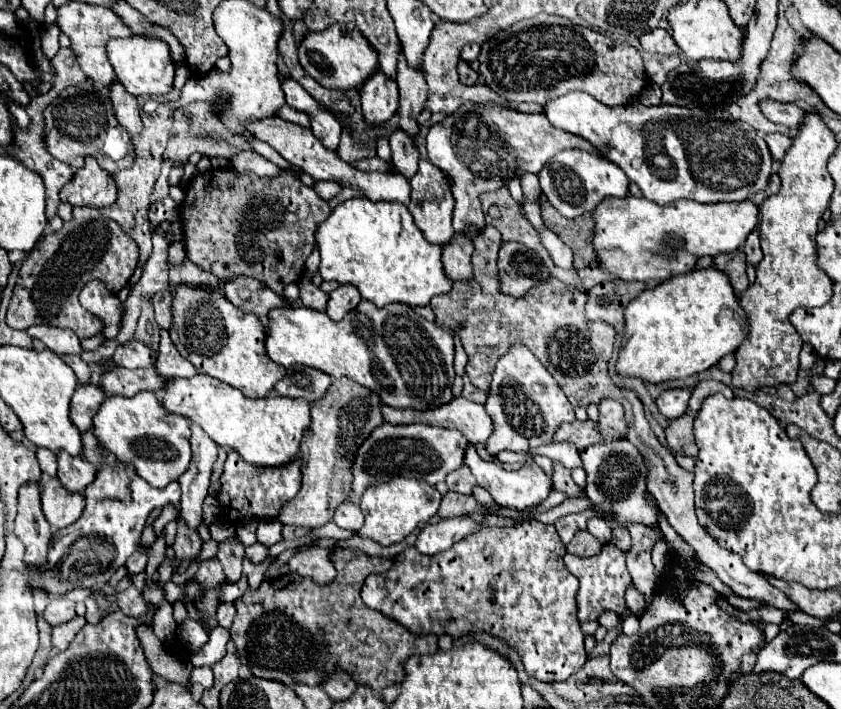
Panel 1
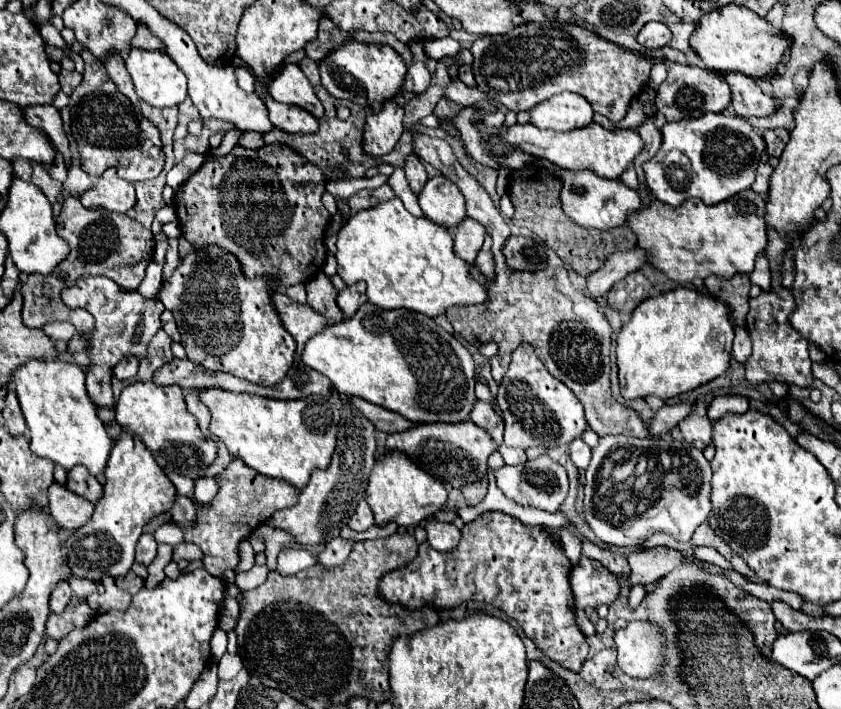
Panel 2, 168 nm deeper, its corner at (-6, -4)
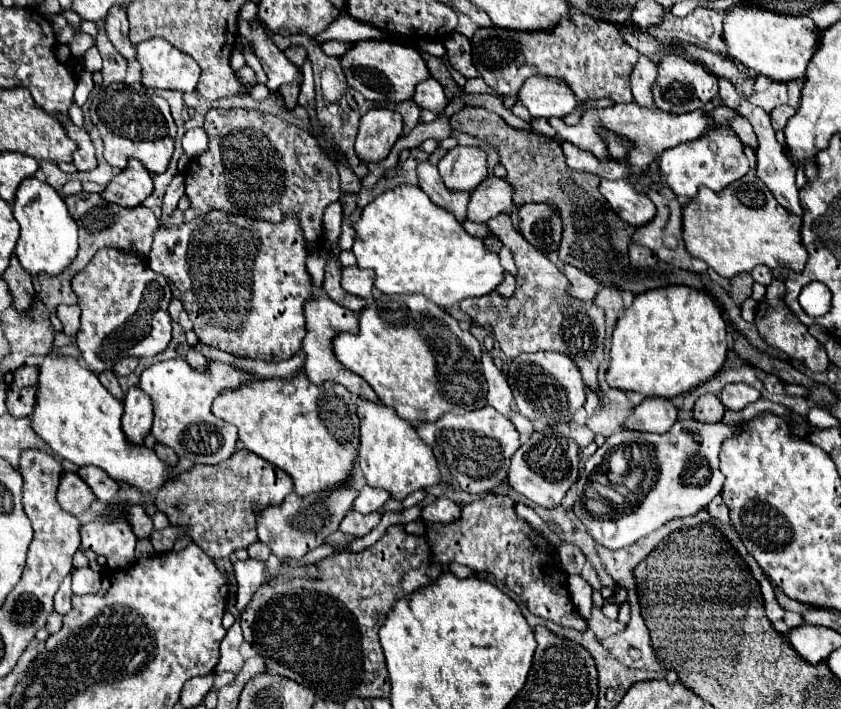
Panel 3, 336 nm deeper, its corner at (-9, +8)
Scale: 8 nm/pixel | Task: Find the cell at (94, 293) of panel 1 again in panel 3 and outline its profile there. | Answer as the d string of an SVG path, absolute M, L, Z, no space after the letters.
M101 249L99 253L95 253L89 265L73 277L71 287L79 297L81 307L81 327L77 331L77 347L81 349L87 367L97 375L111 369L113 365L111 361L115 361L113 353L121 353L121 347L123 353L141 353L141 357L151 357L167 349L171 341L171 317L167 313L171 301L171 289L163 277L147 269L147 261L143 257L115 249Z

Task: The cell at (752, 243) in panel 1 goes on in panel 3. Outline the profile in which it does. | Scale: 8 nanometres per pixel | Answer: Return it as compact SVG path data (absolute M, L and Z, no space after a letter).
M757 265L753 271L751 271L751 275L753 275L753 279L757 281L757 283L761 283L761 285L769 285L771 283L771 279L773 279L773 273L771 273L771 269L769 267L765 267L765 265Z

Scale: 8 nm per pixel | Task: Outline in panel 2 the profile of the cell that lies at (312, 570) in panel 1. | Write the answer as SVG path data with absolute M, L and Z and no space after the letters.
M336 537L332 539L326 549L318 555L318 563L324 565L324 567L336 567L336 565L342 565L350 551L354 547L354 541L352 539L344 539L344 537Z

